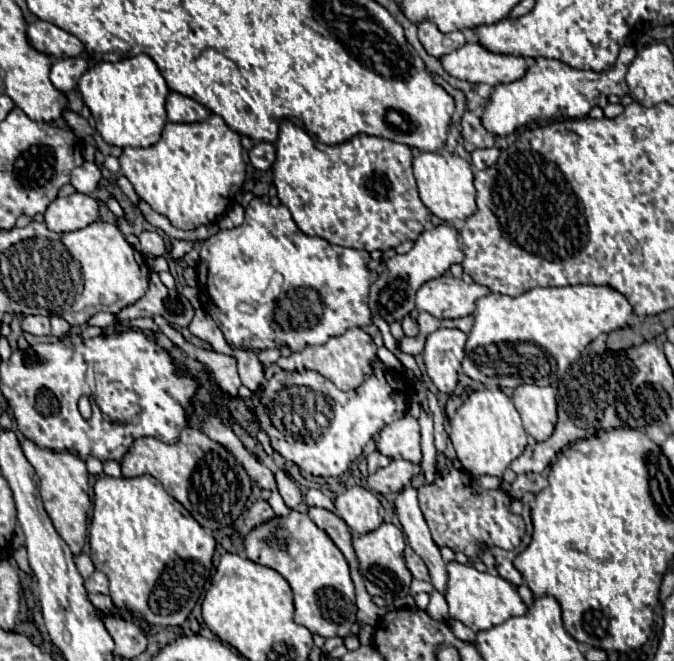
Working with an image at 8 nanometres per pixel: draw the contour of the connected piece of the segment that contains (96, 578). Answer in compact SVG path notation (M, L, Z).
M94 571L92 577L86 579L88 593L104 593L108 595L108 577L102 571Z

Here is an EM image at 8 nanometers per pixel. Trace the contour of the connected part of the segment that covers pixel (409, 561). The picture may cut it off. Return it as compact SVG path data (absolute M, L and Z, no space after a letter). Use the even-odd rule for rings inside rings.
M406 545L406 549L404 549L404 561L406 561L406 567L410 569L410 573L412 573L414 579L430 581L430 575L428 575L428 569L426 569L424 561L412 551L410 545Z

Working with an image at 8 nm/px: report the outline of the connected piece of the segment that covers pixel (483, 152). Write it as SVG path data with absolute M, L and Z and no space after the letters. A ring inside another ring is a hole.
M492 147L492 149L476 149L472 153L472 163L474 163L474 167L478 171L482 171L486 167L492 167L496 163L498 155L500 155L500 151L496 147Z

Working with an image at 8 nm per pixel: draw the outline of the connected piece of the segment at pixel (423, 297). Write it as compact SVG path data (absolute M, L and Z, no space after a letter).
M452 275L426 281L416 293L416 309L438 319L458 319L474 313L476 299L488 295L490 289L478 283L464 283Z

